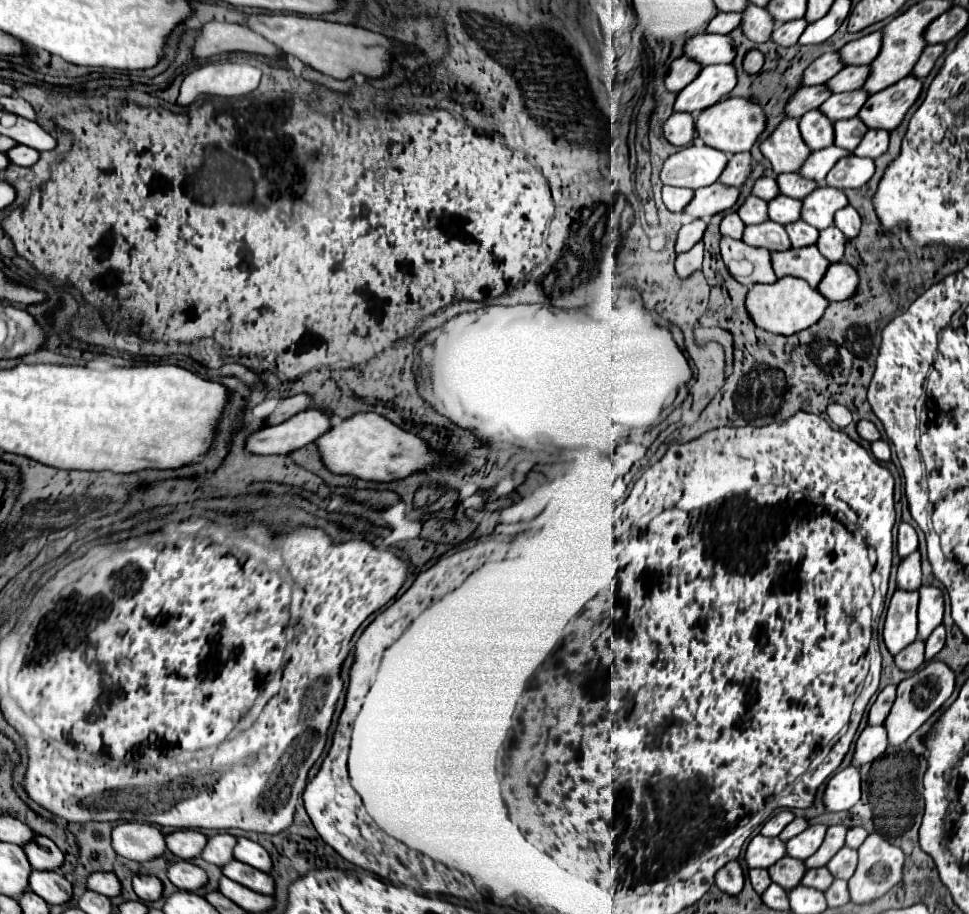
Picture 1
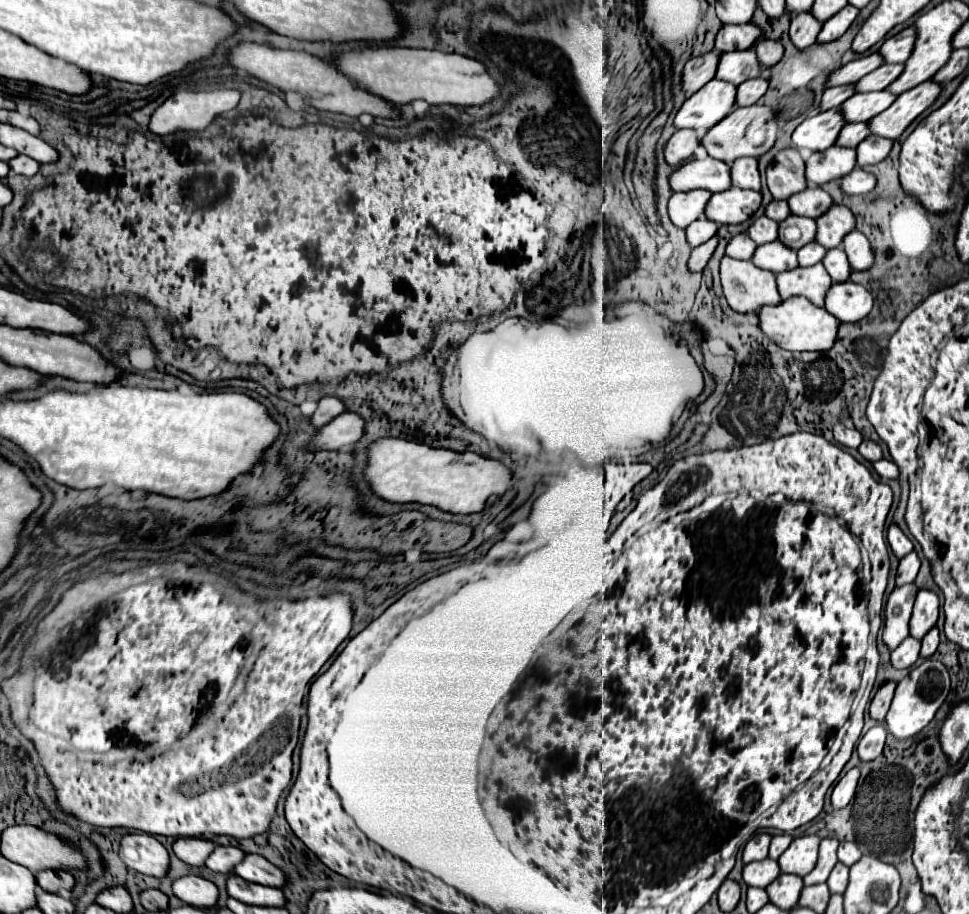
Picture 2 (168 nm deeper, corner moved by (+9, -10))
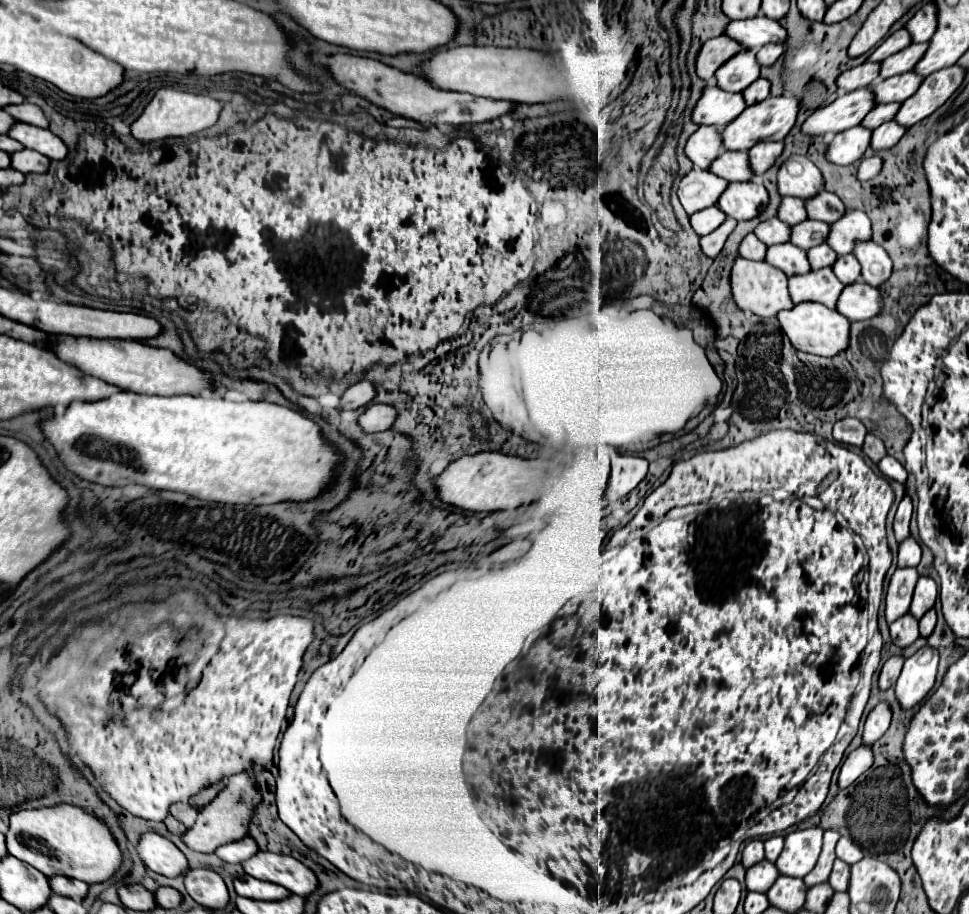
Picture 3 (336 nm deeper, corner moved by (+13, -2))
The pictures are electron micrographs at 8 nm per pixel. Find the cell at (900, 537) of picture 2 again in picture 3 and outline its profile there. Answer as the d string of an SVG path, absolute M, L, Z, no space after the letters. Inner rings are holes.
M904 496L902 502L898 504L898 510L896 510L896 516L894 516L894 534L896 534L898 542L908 538L910 518L912 518L912 502L910 502L908 496Z

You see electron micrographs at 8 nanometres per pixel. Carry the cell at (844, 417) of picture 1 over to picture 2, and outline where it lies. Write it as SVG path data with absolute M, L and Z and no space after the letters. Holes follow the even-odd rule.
M844 424L834 426L834 440L846 448L858 448L862 442L862 434L856 428L846 428Z

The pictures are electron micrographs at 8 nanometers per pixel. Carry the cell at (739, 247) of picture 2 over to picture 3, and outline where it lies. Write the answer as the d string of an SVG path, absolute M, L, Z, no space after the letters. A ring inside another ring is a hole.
M746 234L746 238L738 246L738 252L742 258L748 258L748 260L764 260L766 246L754 234Z

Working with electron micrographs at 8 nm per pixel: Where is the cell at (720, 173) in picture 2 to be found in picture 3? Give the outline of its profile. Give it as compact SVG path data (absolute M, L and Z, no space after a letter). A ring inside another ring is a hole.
M724 152L724 154L720 154L720 158L716 158L708 166L708 172L716 174L728 182L752 180L752 172L748 168L746 152Z

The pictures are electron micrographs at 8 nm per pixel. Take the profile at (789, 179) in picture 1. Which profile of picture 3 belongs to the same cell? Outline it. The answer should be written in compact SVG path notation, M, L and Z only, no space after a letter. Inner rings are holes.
M820 190L816 196L804 200L804 206L806 206L808 218L822 220L828 224L836 222L836 218L840 218L840 214L844 214L844 210L846 210L842 200L828 190Z

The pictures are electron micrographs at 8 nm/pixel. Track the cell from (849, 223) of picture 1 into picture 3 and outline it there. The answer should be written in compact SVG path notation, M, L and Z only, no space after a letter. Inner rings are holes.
M862 240L854 246L854 256L862 266L862 280L870 286L880 286L892 272L892 260L886 250L874 240Z

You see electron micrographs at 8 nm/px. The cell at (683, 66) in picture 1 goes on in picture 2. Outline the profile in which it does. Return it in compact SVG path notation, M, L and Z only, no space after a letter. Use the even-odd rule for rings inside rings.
M710 50L706 54L700 54L696 58L692 58L682 74L682 86L688 94L698 92L706 82L710 82L716 74L716 66L718 66L718 58L720 52Z

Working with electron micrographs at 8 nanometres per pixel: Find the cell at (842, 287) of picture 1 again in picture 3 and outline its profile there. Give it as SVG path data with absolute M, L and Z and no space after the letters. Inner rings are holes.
M854 282L844 286L836 310L846 316L848 320L868 320L880 312L882 296L876 288L868 286L866 282Z

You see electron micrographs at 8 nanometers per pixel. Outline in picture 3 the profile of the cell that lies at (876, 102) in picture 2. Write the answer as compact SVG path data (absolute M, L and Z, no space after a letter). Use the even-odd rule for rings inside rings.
M906 72L906 74L900 74L900 76L886 78L880 84L870 84L868 90L874 96L874 104L904 102L904 98L910 98L918 90L920 82L922 82L922 78L918 74Z

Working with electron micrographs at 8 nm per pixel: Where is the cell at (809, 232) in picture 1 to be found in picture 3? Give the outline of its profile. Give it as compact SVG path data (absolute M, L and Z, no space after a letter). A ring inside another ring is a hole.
M826 242L810 248L806 254L808 254L810 266L812 266L814 270L816 270L816 268L824 268L824 266L832 266L832 262L836 262L836 256L838 256Z

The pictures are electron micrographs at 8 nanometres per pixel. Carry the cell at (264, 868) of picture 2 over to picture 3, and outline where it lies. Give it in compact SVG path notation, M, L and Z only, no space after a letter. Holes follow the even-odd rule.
M258 852L252 858L244 860L242 868L246 874L258 880L280 884L298 896L306 896L316 888L316 876L312 874L312 870L284 854Z

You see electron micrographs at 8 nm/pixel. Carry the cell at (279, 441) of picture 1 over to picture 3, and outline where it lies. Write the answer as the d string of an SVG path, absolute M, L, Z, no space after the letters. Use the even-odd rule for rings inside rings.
M372 404L368 406L358 418L358 426L362 428L362 432L366 434L372 434L372 432L382 432L382 430L388 430L388 426L392 426L396 418L396 410L392 410L390 406L384 406L384 404Z

